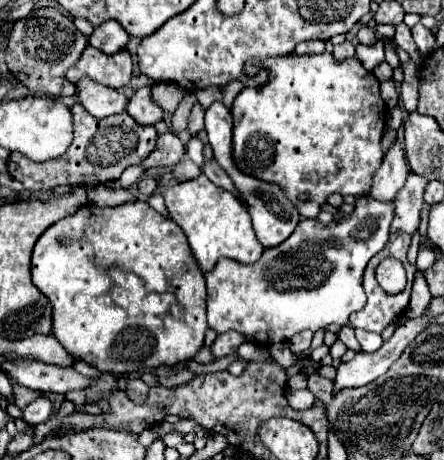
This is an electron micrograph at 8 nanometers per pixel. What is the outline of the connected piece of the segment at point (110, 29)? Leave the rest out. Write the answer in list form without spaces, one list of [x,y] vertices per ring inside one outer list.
[[[108,20],[108,24],[102,24],[100,28],[94,28],[92,36],[90,36],[90,46],[106,52],[106,54],[114,54],[126,48],[130,36],[124,32],[124,28],[120,28],[120,24],[116,24],[116,20]]]

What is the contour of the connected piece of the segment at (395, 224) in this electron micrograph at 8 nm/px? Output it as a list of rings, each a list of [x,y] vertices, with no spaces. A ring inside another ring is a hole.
[[[414,172],[408,176],[404,188],[392,200],[392,204],[396,208],[396,216],[392,220],[390,232],[406,232],[412,236],[418,230],[420,208],[424,204],[422,192],[424,192],[426,184],[428,184],[428,180],[424,176],[418,176]]]

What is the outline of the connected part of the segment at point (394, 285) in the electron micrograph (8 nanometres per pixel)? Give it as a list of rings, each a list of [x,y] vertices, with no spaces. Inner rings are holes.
[[[382,260],[376,268],[376,280],[384,292],[398,294],[404,290],[404,266],[398,260]]]

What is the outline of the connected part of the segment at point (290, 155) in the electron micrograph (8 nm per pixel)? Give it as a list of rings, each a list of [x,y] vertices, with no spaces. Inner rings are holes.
[[[330,52],[314,56],[288,54],[282,58],[268,58],[266,70],[266,84],[260,88],[244,88],[230,108],[234,120],[232,156],[236,168],[248,176],[278,184],[288,200],[292,200],[292,204],[298,208],[302,218],[316,218],[320,206],[334,192],[342,196],[366,194],[374,172],[382,164],[380,136],[386,126],[386,106],[380,98],[380,82],[374,78],[374,74],[366,70],[360,60],[346,58],[338,62]],[[300,192],[308,192],[312,200],[296,200]]]

